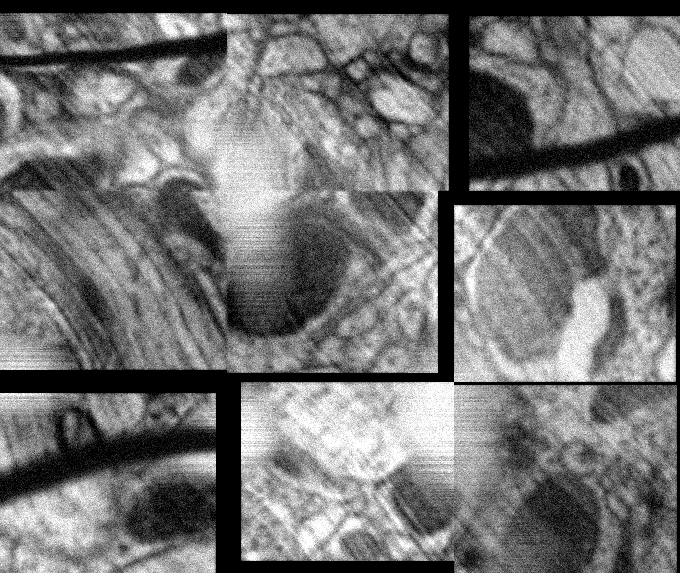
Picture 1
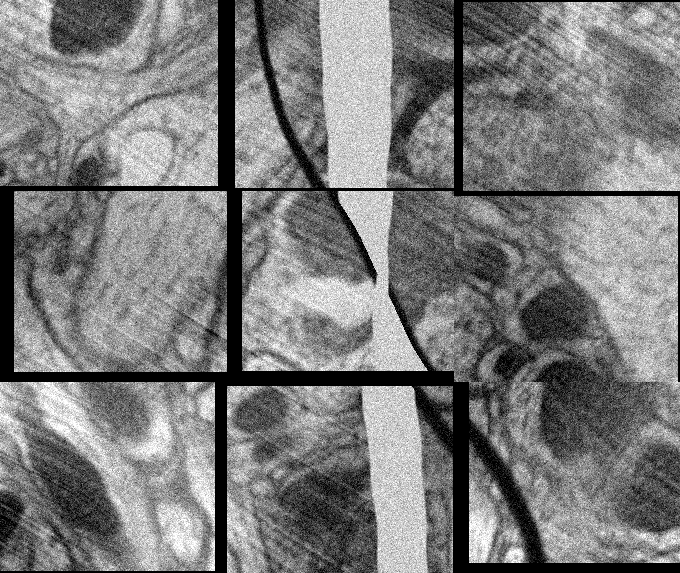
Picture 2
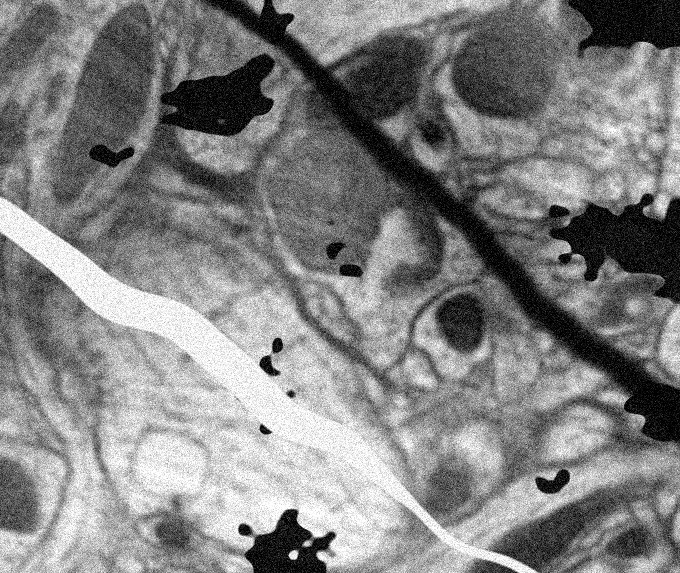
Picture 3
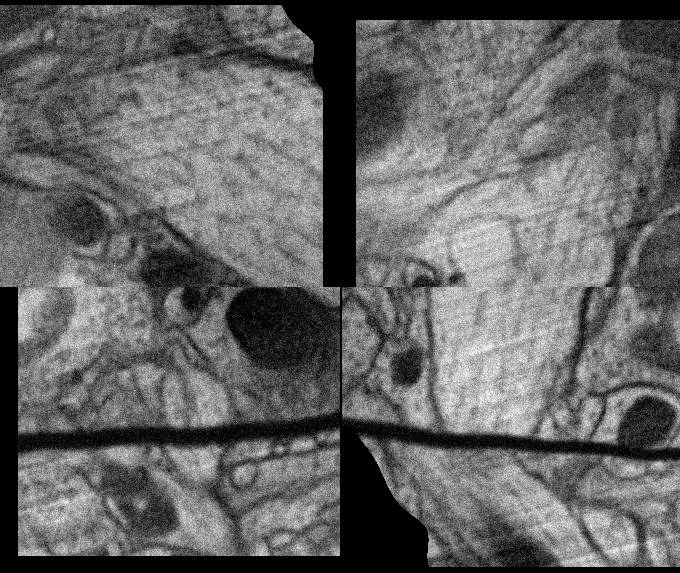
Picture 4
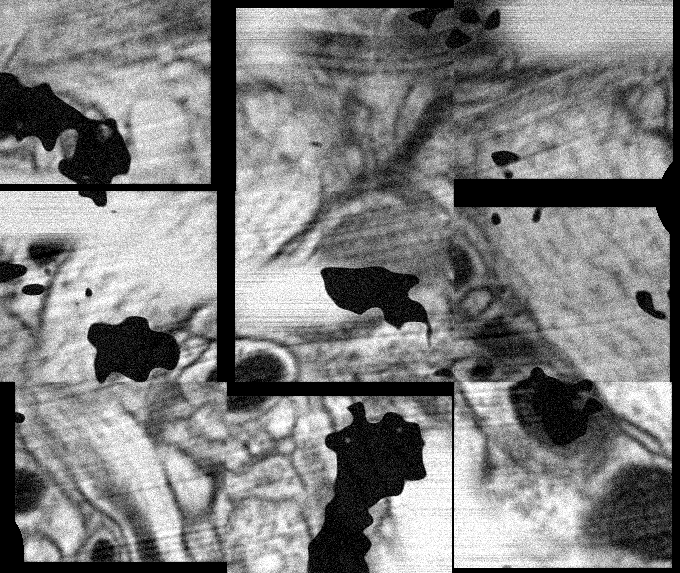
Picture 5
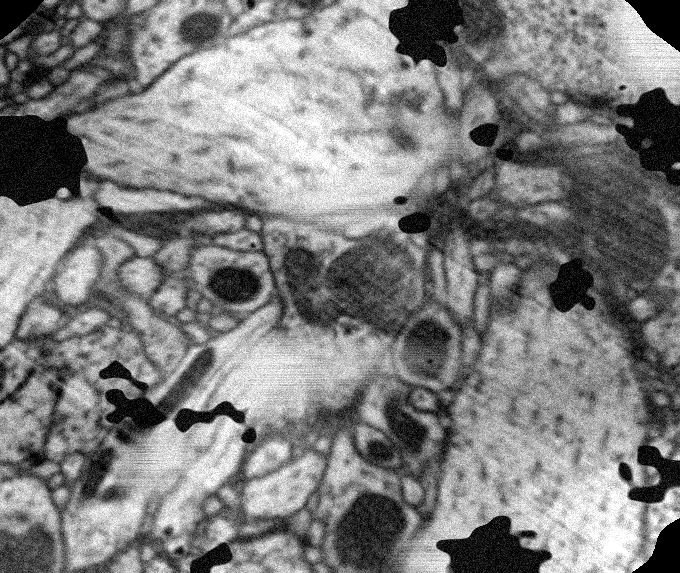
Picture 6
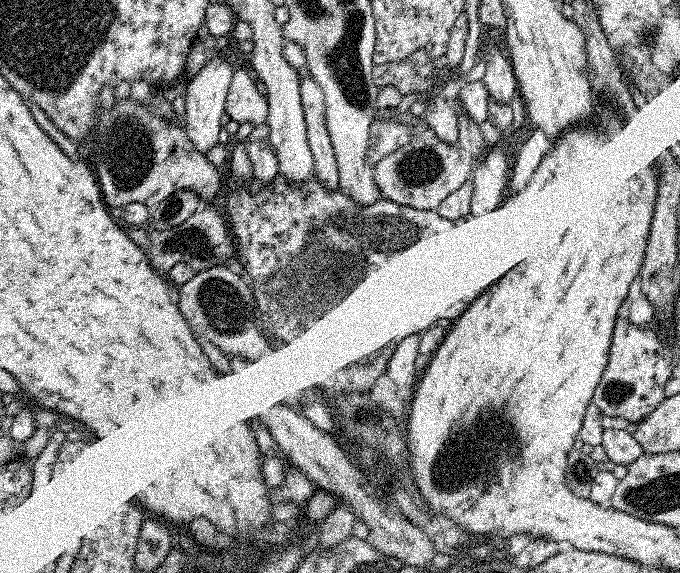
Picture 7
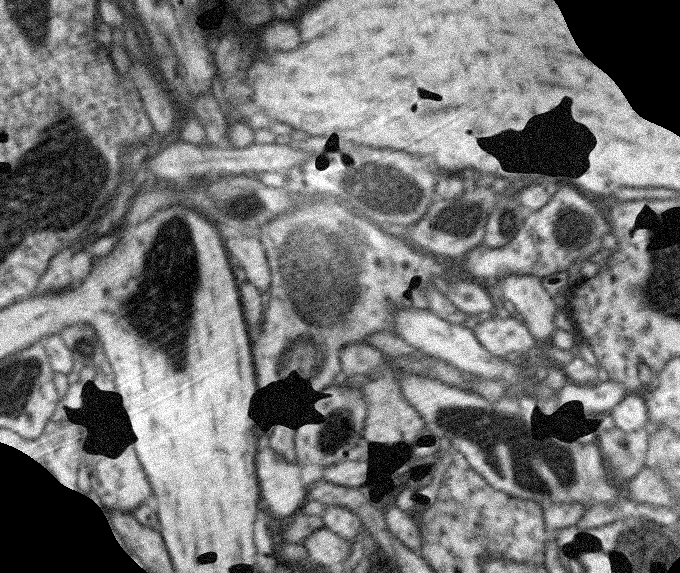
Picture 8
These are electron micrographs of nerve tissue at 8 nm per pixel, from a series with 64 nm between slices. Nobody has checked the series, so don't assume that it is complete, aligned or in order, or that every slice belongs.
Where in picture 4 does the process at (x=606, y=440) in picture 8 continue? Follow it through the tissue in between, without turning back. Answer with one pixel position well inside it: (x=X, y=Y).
(x=274, y=474)

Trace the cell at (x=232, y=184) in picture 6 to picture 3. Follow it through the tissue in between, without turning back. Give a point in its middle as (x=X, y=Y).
(x=194, y=432)

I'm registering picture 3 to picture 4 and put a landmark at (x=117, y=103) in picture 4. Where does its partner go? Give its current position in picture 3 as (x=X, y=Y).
(x=224, y=29)

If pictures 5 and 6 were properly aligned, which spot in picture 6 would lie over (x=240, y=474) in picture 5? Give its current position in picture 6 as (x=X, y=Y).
(x=153, y=317)

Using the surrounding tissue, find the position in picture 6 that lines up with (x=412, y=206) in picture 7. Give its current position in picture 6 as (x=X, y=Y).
(x=269, y=267)

